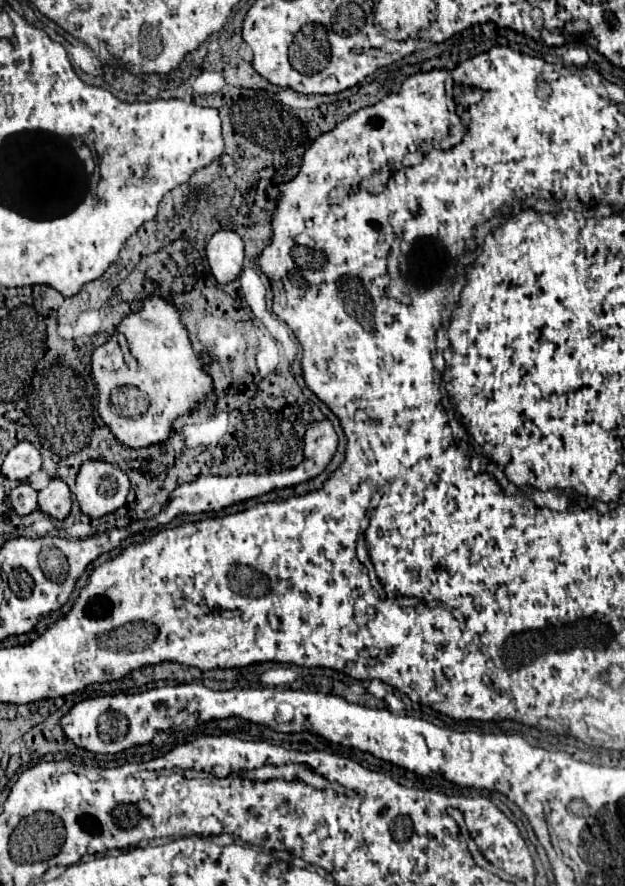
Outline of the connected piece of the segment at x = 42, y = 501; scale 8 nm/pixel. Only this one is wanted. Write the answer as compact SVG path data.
M51 479L45 489L39 491L39 507L55 519L65 519L71 511L69 487L61 479Z

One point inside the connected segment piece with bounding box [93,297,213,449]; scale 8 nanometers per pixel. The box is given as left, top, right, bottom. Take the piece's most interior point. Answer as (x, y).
(151, 351)

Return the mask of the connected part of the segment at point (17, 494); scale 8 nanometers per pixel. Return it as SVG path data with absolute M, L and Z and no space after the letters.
M23 481L15 489L11 489L9 501L19 515L29 515L37 509L37 491L27 481Z

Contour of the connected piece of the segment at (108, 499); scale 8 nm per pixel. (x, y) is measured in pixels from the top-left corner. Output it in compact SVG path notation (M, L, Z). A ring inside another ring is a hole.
M87 461L81 465L75 481L75 495L81 511L89 517L103 517L125 505L129 477L107 461Z

